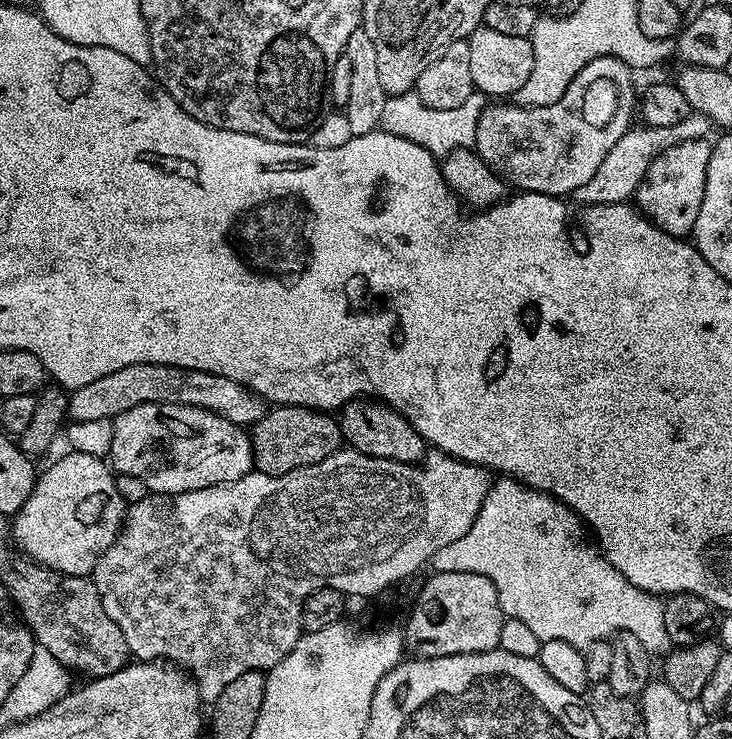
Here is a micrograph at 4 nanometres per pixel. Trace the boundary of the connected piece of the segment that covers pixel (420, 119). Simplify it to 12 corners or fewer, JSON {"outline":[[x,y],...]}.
{"outline":[[415,90],[388,96],[381,131],[443,158],[471,149],[486,107],[473,91],[454,110]]}

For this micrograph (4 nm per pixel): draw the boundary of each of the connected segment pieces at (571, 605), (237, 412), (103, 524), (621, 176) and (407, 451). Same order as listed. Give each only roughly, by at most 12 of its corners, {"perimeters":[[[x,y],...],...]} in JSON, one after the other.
{"perimeters":[[[511,478],[431,571],[490,578],[541,642],[592,632],[584,521]],[[122,366],[71,389],[82,422],[146,402],[205,408],[241,426],[266,411],[255,392],[178,366]],[[70,450],[12,518],[13,545],[88,576],[127,508],[107,461]],[[705,116],[669,128],[631,127],[598,174],[581,205],[618,204],[635,193],[657,152],[709,134]],[[375,398],[339,409],[343,443],[370,458],[419,464],[424,439]]]}

